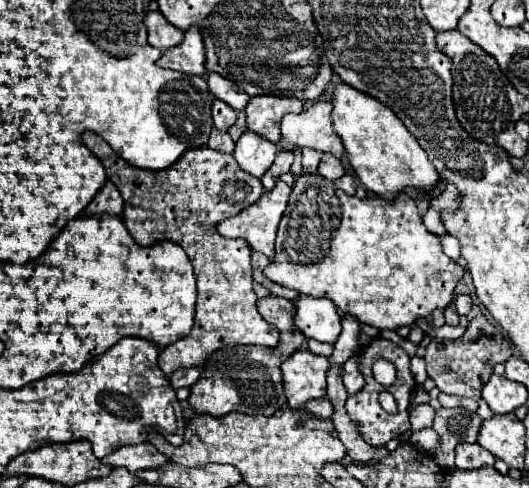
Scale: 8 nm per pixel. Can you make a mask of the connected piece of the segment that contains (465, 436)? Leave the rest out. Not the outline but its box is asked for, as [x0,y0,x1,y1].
[432,409,482,469]

